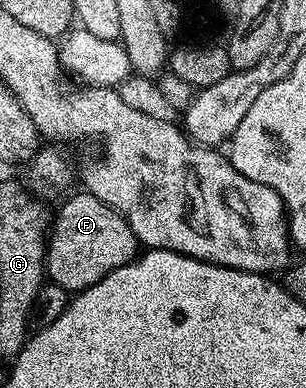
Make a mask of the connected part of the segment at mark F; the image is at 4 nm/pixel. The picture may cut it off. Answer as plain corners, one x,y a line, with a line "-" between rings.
82,193
73,195
57,211
57,220
52,220
51,230
47,235
45,249
45,269
48,278
55,285
59,285
65,291
76,293
86,291
91,285
103,281
107,273
119,269
123,265
132,263
139,254
139,244
135,233
131,233
131,225
115,209
111,209
99,197

